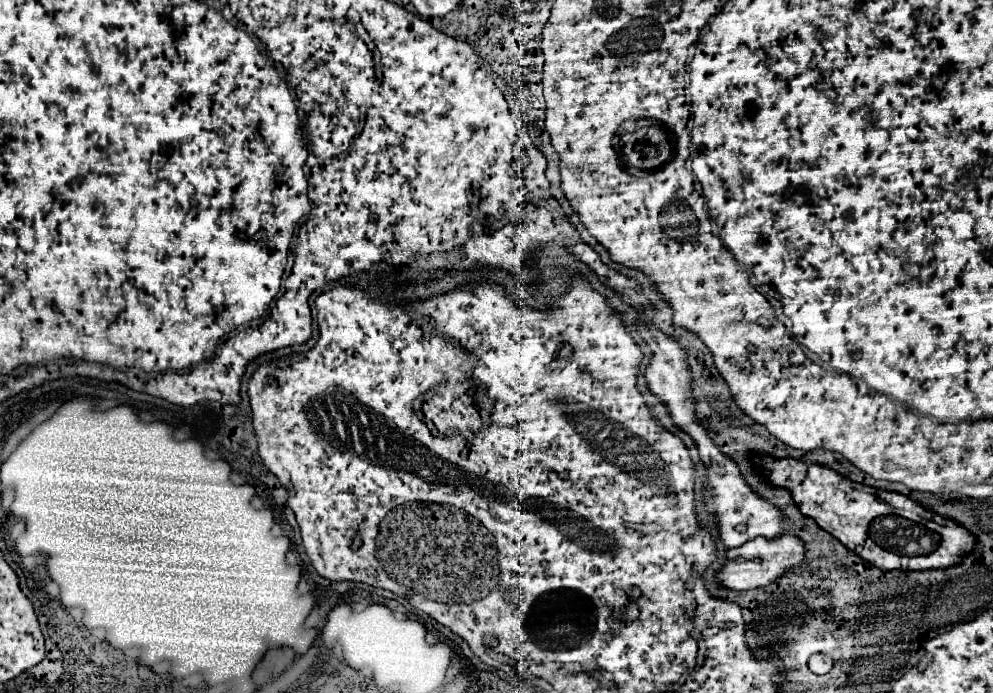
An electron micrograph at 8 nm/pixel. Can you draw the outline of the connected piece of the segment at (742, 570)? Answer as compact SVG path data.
M785 534L777 540L755 538L751 542L745 542L739 548L731 548L727 552L727 564L725 564L723 572L719 574L719 580L725 588L731 588L731 590L765 588L765 586L777 582L787 570L799 566L803 562L803 558L805 558L805 546L793 534Z

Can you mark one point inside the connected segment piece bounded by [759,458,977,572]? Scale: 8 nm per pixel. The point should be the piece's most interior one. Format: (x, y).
(889, 530)

